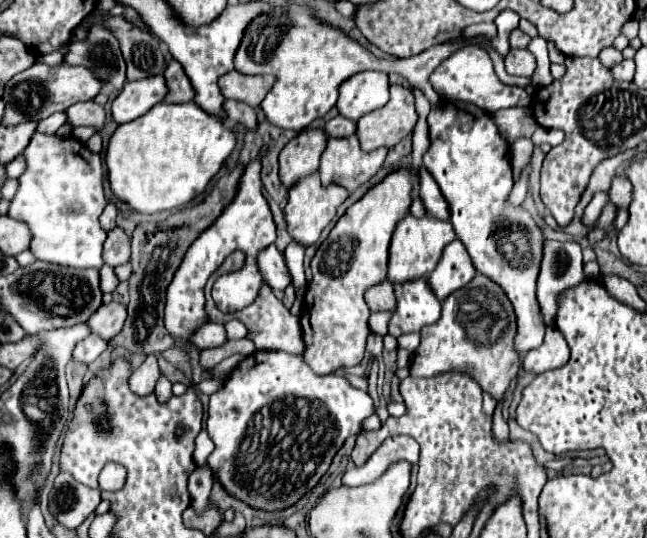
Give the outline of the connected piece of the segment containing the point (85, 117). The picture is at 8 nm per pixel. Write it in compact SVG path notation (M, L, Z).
M95 101L75 103L71 105L71 109L67 109L67 119L75 127L85 125L85 127L95 127L97 131L101 131L105 127L105 109L97 105Z

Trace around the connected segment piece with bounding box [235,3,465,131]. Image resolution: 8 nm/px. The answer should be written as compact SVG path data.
M277 5L269 11L261 13L247 25L243 33L243 41L235 55L235 69L239 73L273 73L277 77L273 89L261 103L265 117L281 127L301 131L311 121L323 117L339 97L339 85L355 73L375 69L383 73L399 73L409 79L411 87L419 87L429 99L431 106L441 105L442 99L435 92L429 75L441 65L443 59L451 57L455 51L465 47L461 41L457 43L443 43L431 47L417 57L411 59L379 59L355 39L347 37L341 29L327 25L325 21L313 15L313 7L309 5Z

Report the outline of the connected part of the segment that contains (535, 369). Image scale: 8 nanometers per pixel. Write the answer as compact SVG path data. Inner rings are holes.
M547 325L547 335L543 345L531 349L522 360L522 368L526 372L540 374L548 370L559 368L570 358L568 344L559 331L553 325Z

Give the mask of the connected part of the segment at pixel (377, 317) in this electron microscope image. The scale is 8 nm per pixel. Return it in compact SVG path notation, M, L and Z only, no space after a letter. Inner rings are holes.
M381 311L381 313L371 313L369 317L369 331L373 335L387 335L387 323L391 319L391 313L389 311Z

